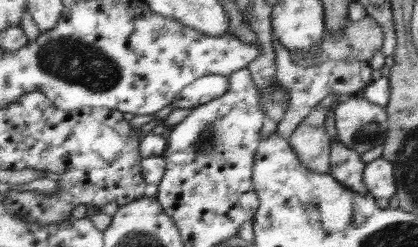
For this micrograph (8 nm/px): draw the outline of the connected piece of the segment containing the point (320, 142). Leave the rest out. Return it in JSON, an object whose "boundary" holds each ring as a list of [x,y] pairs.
{"boundary":[[[317,108],[297,126],[296,132],[288,138],[292,149],[299,155],[300,162],[310,171],[323,174],[329,171],[329,152],[331,144],[325,136],[326,108]]]}

